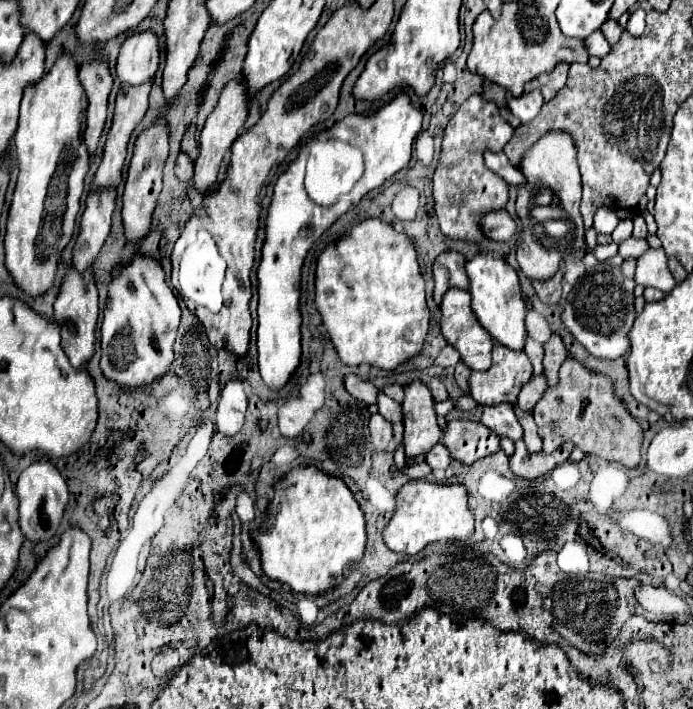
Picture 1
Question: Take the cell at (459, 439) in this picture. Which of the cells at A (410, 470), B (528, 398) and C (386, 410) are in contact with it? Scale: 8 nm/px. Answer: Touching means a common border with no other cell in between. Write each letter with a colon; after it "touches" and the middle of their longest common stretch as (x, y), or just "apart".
A: apart
B: apart
C: apart

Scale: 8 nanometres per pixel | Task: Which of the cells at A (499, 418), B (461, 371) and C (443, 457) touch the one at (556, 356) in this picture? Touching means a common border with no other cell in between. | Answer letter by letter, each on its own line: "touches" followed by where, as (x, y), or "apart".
A: apart
B: apart
C: apart

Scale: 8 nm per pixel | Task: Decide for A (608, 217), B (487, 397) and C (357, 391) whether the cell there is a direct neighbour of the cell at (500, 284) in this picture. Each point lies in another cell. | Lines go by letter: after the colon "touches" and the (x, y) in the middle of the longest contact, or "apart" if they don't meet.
A: apart
B: touches (508, 347)
C: apart

